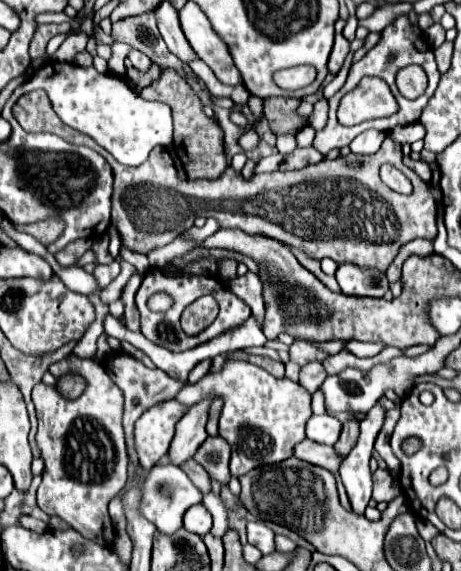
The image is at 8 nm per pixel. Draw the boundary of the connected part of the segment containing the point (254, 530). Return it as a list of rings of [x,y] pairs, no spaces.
[[[256,519],[247,524],[247,540],[249,540],[249,544],[259,548],[263,554],[275,552],[273,536],[275,536],[273,530],[267,528],[267,524],[263,520]]]

